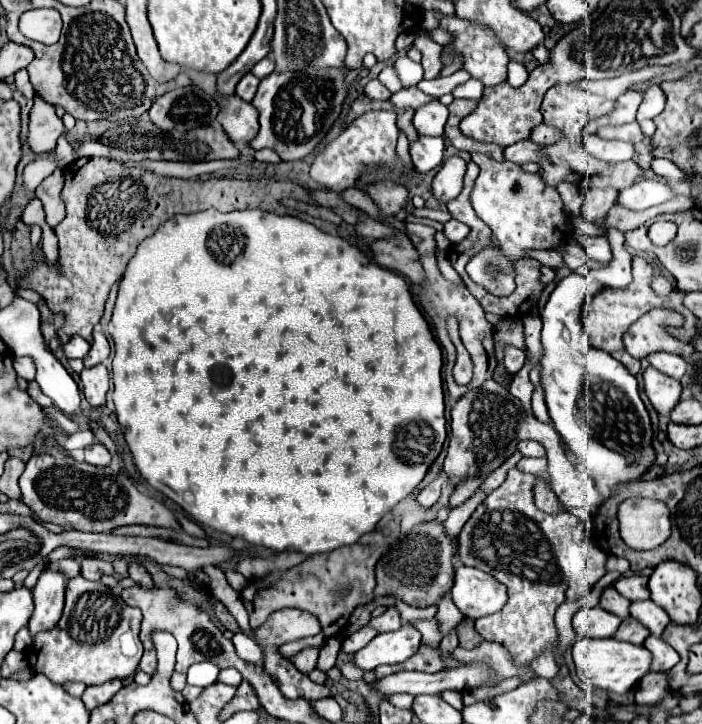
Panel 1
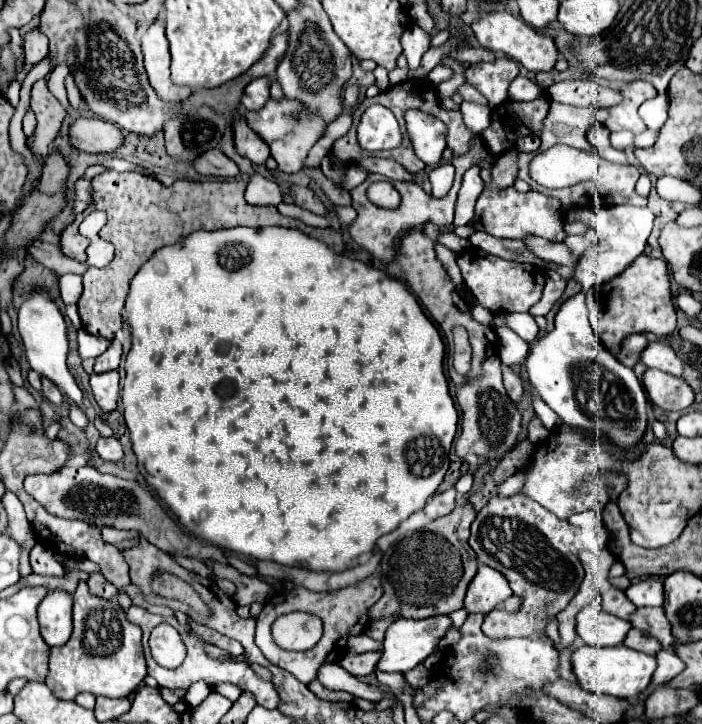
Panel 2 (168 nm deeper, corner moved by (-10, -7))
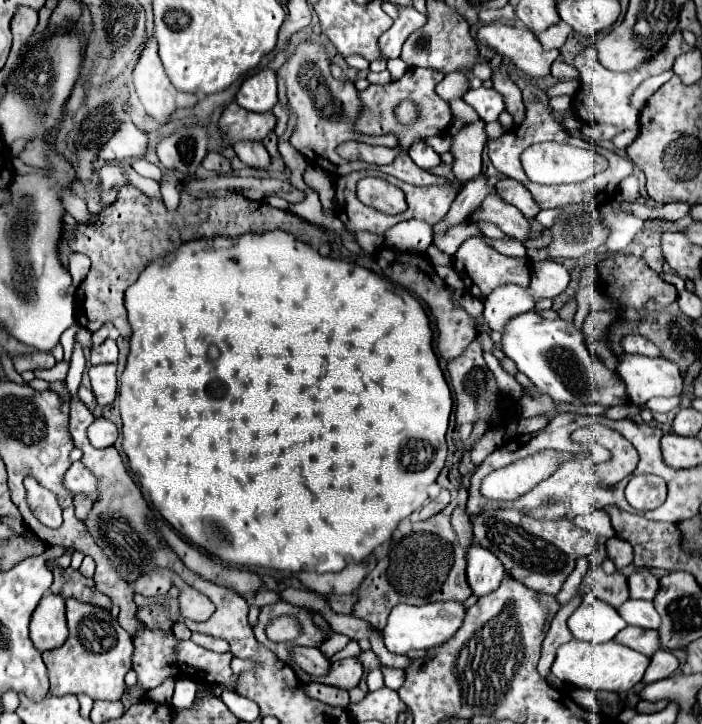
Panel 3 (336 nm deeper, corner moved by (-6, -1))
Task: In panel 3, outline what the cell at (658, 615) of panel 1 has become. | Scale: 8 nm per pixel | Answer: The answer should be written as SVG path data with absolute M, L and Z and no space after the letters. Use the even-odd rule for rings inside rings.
M628 599L618 613L626 619L628 625L636 625L642 629L658 629L660 627L660 615L656 613L652 601L636 601Z

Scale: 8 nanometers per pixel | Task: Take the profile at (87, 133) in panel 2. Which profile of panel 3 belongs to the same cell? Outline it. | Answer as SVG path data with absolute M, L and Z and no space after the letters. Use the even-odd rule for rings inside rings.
M122 123L118 127L118 131L114 131L114 135L108 139L108 143L104 143L104 147L100 147L98 157L106 159L106 161L124 161L124 159L132 159L132 157L142 157L146 151L148 139L146 133L136 129L134 123Z

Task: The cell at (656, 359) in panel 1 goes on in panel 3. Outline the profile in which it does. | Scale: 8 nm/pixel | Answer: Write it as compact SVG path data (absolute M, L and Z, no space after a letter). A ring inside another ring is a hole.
M628 335L622 341L622 347L626 353L638 353L638 355L646 355L646 357L660 357L660 349L646 337L642 335Z

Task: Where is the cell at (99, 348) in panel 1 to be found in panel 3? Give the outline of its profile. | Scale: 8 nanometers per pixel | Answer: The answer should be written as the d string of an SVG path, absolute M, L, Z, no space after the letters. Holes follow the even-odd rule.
M106 339L102 345L92 347L90 353L90 363L92 365L100 365L100 363L116 363L118 359L118 347L114 339Z

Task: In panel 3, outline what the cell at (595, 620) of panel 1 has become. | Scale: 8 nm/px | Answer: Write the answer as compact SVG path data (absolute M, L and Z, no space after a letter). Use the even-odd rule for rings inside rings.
M586 593L580 607L568 619L574 639L590 643L606 643L626 627L626 621L614 607L600 601L594 593Z

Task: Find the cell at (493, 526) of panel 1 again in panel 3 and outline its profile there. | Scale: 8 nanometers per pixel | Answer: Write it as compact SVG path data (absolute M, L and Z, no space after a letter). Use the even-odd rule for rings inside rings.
M488 509L480 515L474 515L472 523L476 543L492 551L512 579L528 585L536 593L558 595L564 581L574 571L576 559L596 551L596 535L576 527L574 539L572 519L532 519L512 509Z

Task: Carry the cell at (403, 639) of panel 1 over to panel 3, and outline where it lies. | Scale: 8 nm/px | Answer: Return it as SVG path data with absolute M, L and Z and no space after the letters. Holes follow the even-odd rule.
M440 601L440 603L428 603L428 605L396 605L390 611L388 623L382 631L382 639L384 645L390 653L394 655L406 655L408 651L416 651L416 649L430 649L436 645L442 645L444 641L448 641L458 627L462 625L466 609L462 607L462 603L458 601Z

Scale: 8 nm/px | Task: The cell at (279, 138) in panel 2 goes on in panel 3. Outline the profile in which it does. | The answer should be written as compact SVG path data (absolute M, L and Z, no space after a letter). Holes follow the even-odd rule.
M230 103L220 121L218 127L222 133L230 137L230 145L240 139L252 139L252 141L262 141L268 133L274 131L276 127L276 117L268 113L250 113L242 109L238 103Z

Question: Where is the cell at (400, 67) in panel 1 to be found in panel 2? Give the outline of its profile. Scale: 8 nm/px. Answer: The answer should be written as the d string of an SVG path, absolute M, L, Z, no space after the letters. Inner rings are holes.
M416 23L410 25L402 37L400 37L400 45L402 45L402 53L408 61L410 69L418 69L420 67L420 57L426 53L426 49L430 47L430 35L418 27Z

